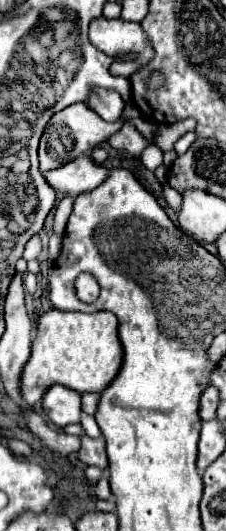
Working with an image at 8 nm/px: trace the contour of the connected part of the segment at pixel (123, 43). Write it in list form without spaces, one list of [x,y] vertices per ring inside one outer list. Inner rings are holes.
[[[98,17],[90,23],[88,29],[88,39],[90,43],[106,53],[108,57],[116,57],[120,53],[136,53],[136,61],[126,61],[118,63],[114,61],[110,65],[110,73],[130,79],[136,71],[146,67],[150,59],[154,57],[154,49],[150,39],[146,39],[146,33],[142,31],[140,23],[124,21],[124,19],[104,19]]]

